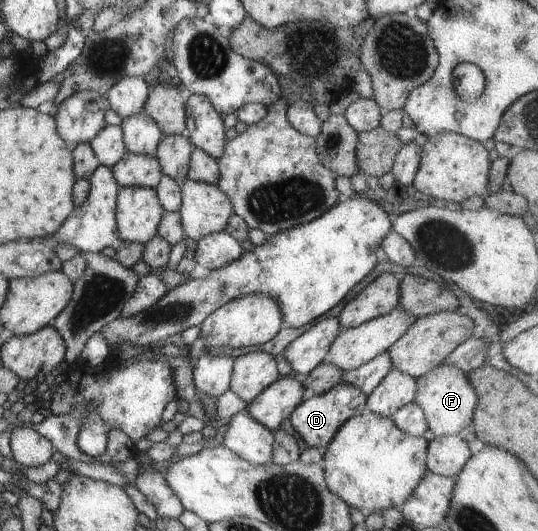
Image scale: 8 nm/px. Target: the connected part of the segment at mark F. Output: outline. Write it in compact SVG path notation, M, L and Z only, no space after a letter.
M448 363L435 366L423 377L417 378L417 391L413 402L422 409L428 429L434 432L436 438L448 435L461 436L470 422L473 422L473 412L478 402L478 395L467 374L460 370L460 367Z

